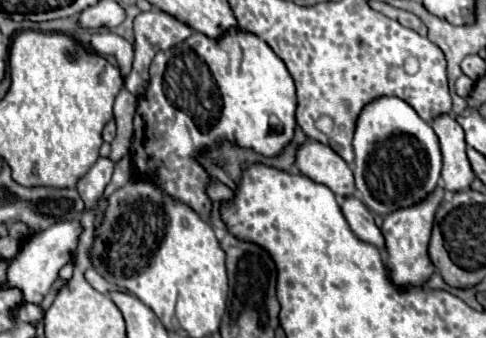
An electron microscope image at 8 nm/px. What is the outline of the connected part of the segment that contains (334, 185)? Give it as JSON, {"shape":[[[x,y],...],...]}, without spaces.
{"shape":[[[306,139],[296,151],[294,165],[312,181],[330,187],[338,197],[356,193],[350,167],[328,145]]]}

